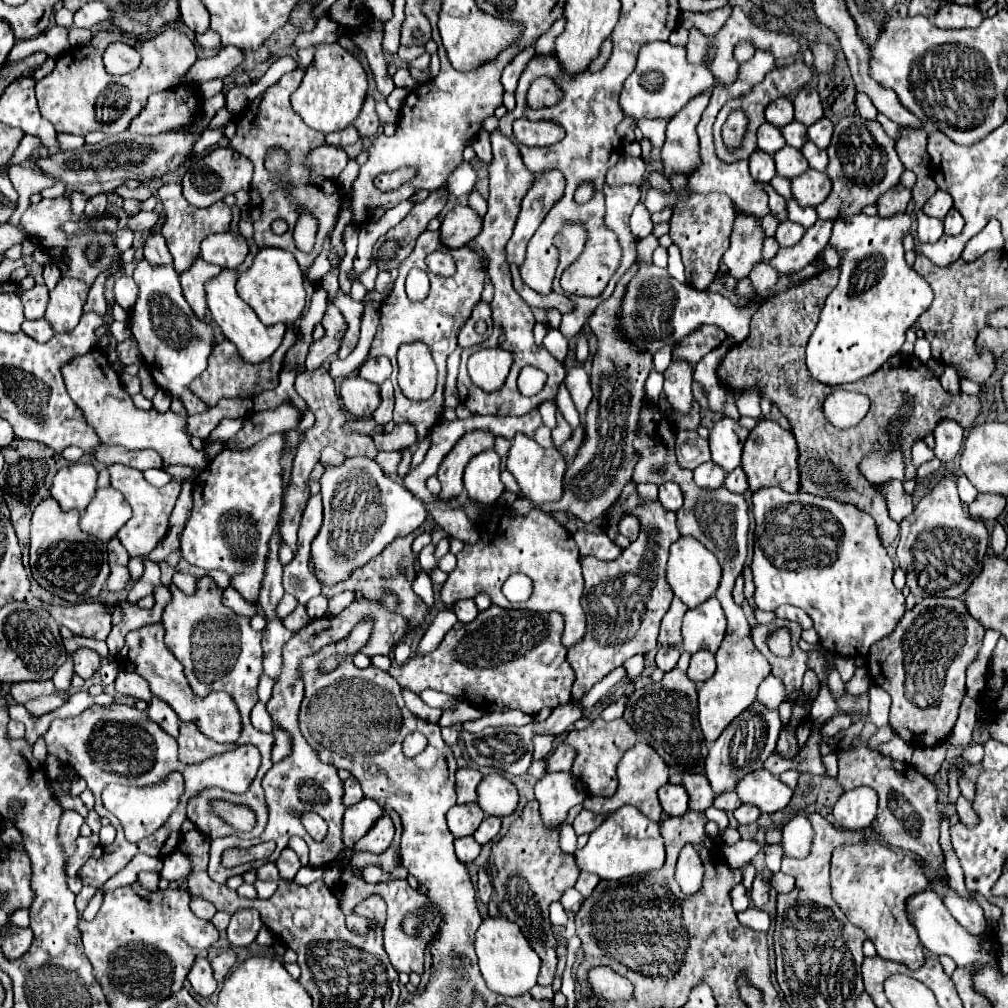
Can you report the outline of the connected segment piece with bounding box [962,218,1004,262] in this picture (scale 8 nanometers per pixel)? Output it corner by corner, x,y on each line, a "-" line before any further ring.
990,218
990,222
984,226
984,230
978,232
972,240
968,240
968,244
962,252
962,258
966,262
970,262
988,250
1002,250
1002,248
1004,248
1004,236
1000,230
1000,222
996,218

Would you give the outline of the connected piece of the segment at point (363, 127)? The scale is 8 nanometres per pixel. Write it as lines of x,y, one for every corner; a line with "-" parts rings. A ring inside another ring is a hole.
368,96
364,100
364,106
358,114
358,118
354,120
354,128
358,130
358,134
362,138
372,138
378,134
378,128
380,128
380,120
378,120
378,114
374,110
374,98

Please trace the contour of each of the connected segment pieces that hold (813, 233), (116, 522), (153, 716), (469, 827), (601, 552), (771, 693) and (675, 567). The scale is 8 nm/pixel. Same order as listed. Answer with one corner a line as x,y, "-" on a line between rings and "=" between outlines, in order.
818,218
816,224
806,230
804,238
796,246
780,248
778,254
768,264
774,266
782,274
802,270
824,250
824,246
828,244
830,234
832,234
832,226
834,226
834,222
=
100,488
80,518
80,528
94,534
98,540
108,542
130,520
130,504
124,496
114,496
114,488
=
152,698
150,706
148,706
148,716
150,720
154,720
166,734
170,734
172,738
178,738
178,724
180,718
174,714
174,710
170,710
170,706
166,706
166,702
162,702
160,698
=
468,802
468,804
452,806
448,810
446,818
448,818
450,832
456,838
462,838
462,836
474,834
474,830
480,826
480,822
484,818
484,812
482,812
482,808
476,802
=
578,530
572,534
572,538
576,540
578,548
580,548
580,556
594,556
600,560
614,560
620,556
620,548
614,546
614,542
610,538
606,538
604,532
600,534
590,534
584,530
=
768,674
758,686
758,700
768,708
778,708
784,700
784,692
786,690
782,690
782,682
778,682
774,674
=
680,536
672,546
670,546
670,560
668,560
668,584
674,590
674,596
678,596
688,608
694,608
708,600
720,582
720,564
716,556
704,548
696,538
686,538

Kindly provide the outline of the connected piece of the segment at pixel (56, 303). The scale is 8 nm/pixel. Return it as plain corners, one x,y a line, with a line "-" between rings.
60,278
56,288
50,290
50,300
46,308
46,320
52,324
54,332
66,332
76,328
82,316
82,306
88,296
88,286
82,280

